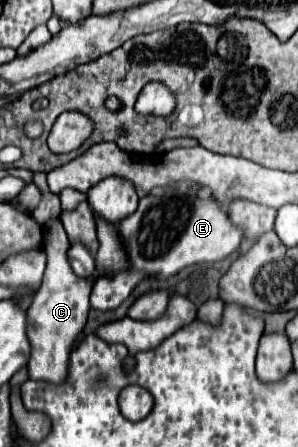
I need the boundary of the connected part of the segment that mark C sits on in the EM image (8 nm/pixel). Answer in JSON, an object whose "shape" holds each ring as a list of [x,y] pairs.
{"shape":[[[58,251],[56,259],[46,261],[46,271],[44,271],[44,277],[42,277],[42,285],[38,287],[38,291],[32,299],[32,305],[28,309],[28,339],[32,343],[32,359],[28,363],[28,379],[46,381],[46,383],[54,383],[54,385],[62,385],[68,379],[70,353],[72,353],[74,341],[78,339],[78,335],[82,333],[82,329],[86,325],[88,295],[90,295],[90,289],[92,289],[92,281],[80,279],[80,277],[74,275],[66,253],[68,251]]]}

